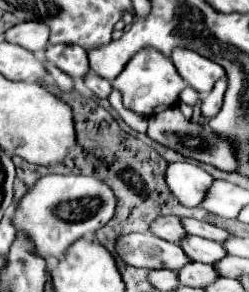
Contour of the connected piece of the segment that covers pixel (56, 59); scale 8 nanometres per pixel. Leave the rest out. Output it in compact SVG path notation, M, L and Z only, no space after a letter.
M48 46L46 60L78 80L82 80L90 72L88 54L80 46Z

